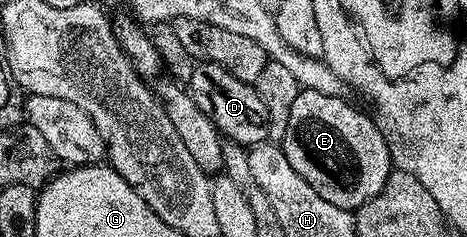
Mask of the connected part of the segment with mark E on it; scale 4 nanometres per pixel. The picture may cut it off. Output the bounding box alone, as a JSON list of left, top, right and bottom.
[280,88,392,211]

